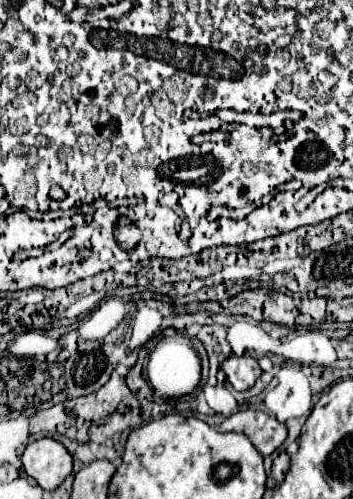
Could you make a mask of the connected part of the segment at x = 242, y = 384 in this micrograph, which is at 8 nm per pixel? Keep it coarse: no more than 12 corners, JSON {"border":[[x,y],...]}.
{"border":[[229,356],[221,364],[239,392],[253,388],[261,376],[257,360]]}

